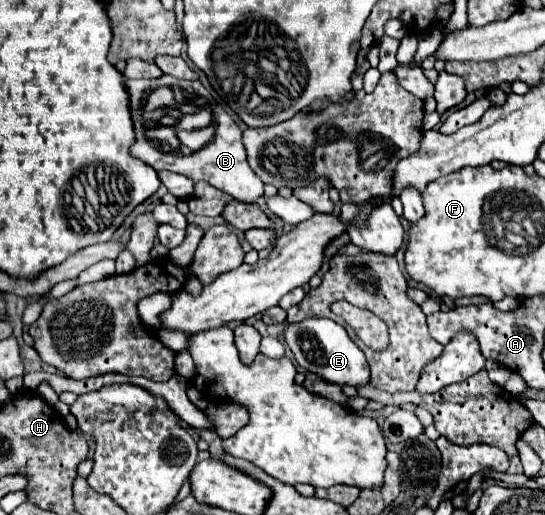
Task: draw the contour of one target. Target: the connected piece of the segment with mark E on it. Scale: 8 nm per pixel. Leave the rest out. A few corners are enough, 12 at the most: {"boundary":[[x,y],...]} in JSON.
{"boundary":[[332,319],[288,323],[298,365],[336,385],[370,381],[364,353]]}

